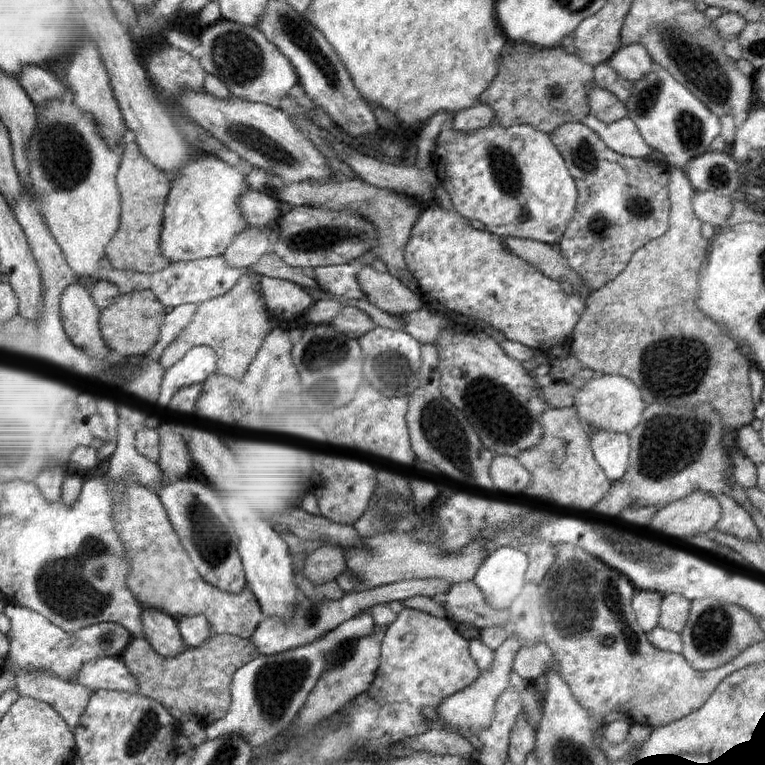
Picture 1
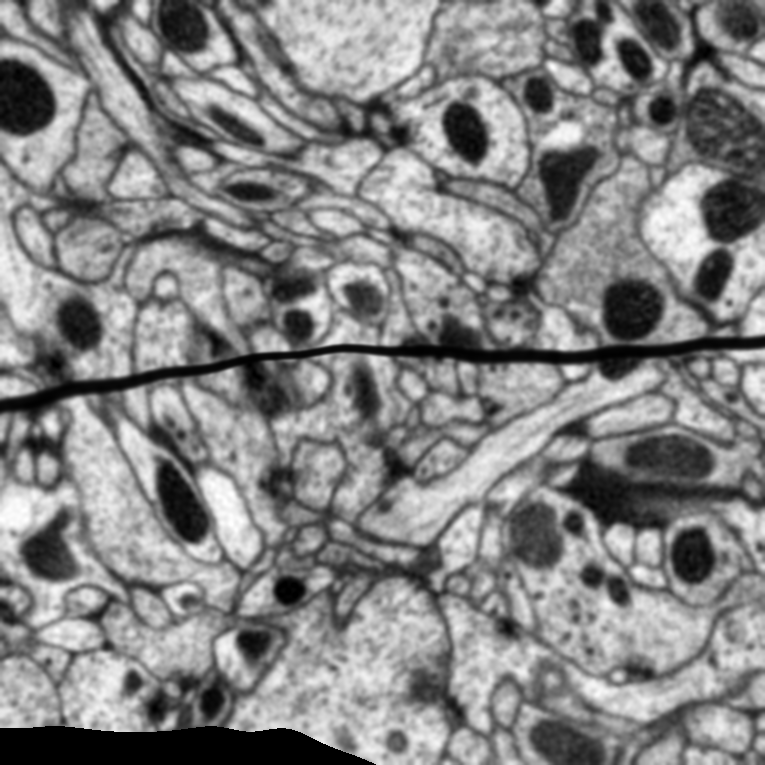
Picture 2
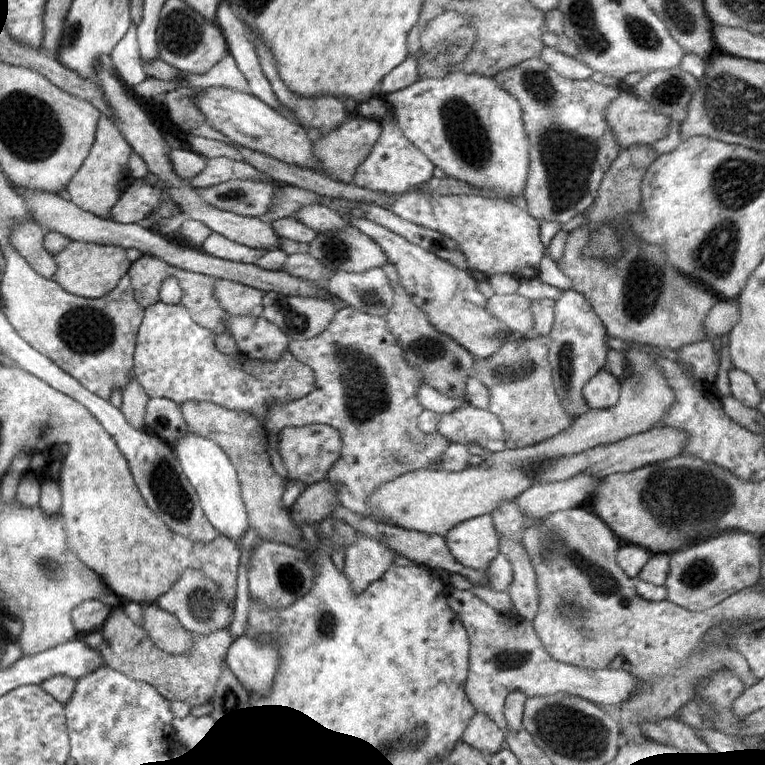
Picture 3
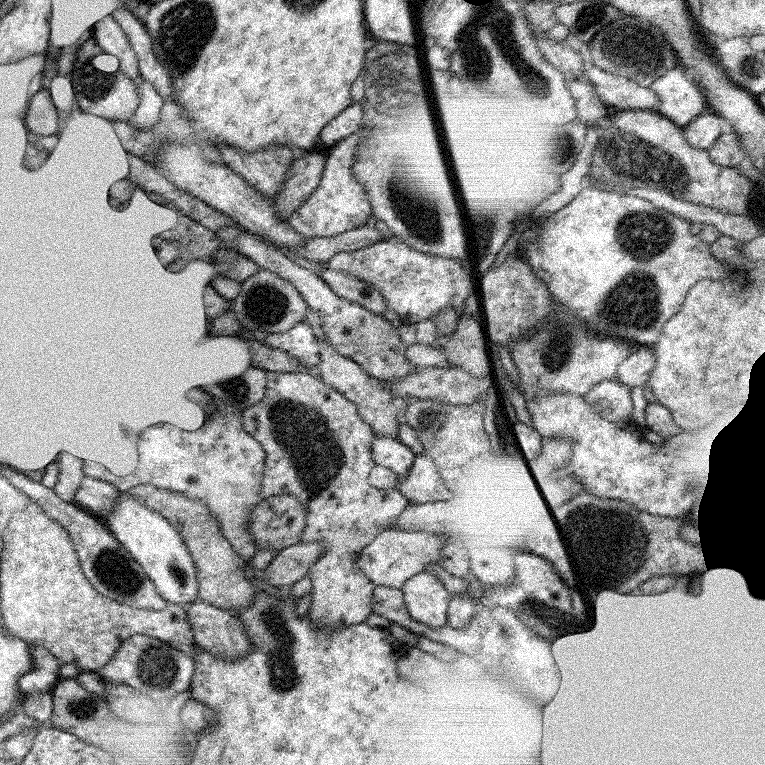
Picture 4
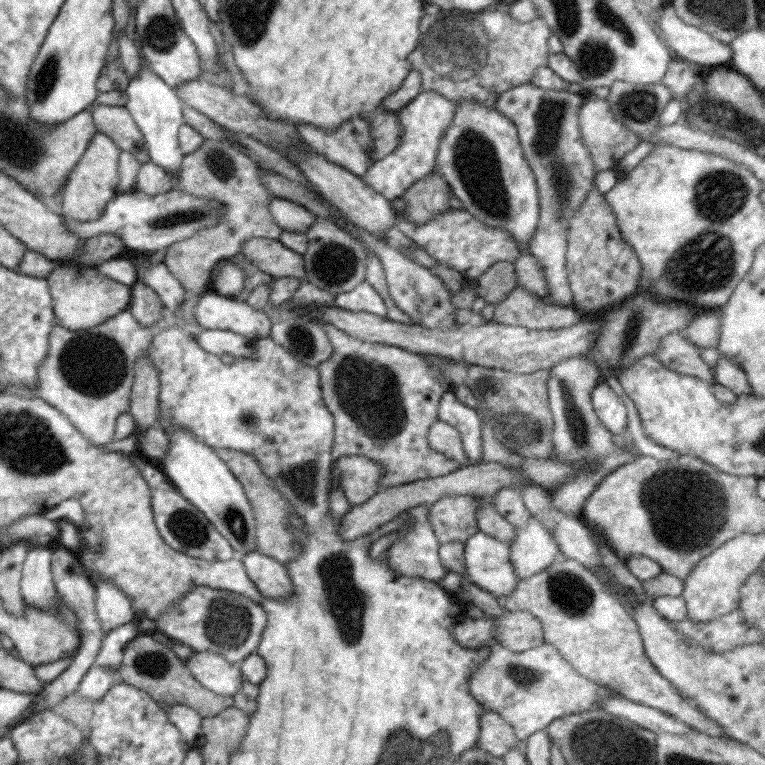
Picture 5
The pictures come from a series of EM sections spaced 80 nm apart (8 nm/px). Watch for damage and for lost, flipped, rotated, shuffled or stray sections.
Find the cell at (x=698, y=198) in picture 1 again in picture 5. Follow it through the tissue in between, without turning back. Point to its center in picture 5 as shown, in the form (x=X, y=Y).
(x=607, y=141)

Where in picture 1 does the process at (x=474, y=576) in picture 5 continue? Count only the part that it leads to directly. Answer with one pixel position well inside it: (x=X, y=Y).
(x=502, y=577)

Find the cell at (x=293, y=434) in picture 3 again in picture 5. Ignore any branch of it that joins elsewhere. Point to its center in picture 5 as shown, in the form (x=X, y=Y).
(x=362, y=479)

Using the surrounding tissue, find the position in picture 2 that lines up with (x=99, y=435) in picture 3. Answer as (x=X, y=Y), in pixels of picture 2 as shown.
(x=92, y=419)

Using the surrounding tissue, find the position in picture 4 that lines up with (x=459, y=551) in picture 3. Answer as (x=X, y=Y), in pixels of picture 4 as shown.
(x=418, y=607)

